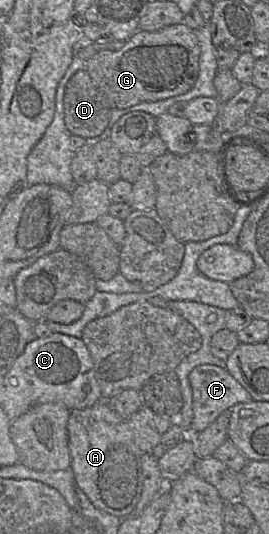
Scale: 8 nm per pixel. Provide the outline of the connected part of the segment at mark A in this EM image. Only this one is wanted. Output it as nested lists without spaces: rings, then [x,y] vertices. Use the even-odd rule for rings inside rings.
[[[106,402],[78,410],[71,410],[68,424],[70,469],[75,483],[92,504],[114,516],[126,518],[140,500],[143,489],[141,456],[127,423]]]

